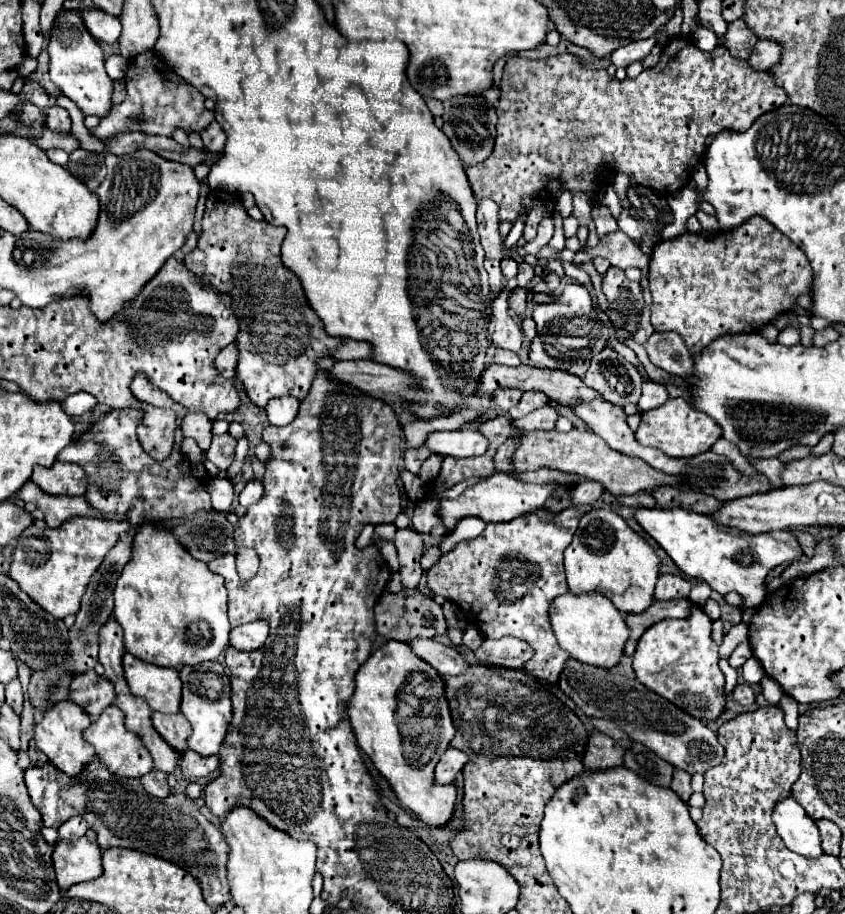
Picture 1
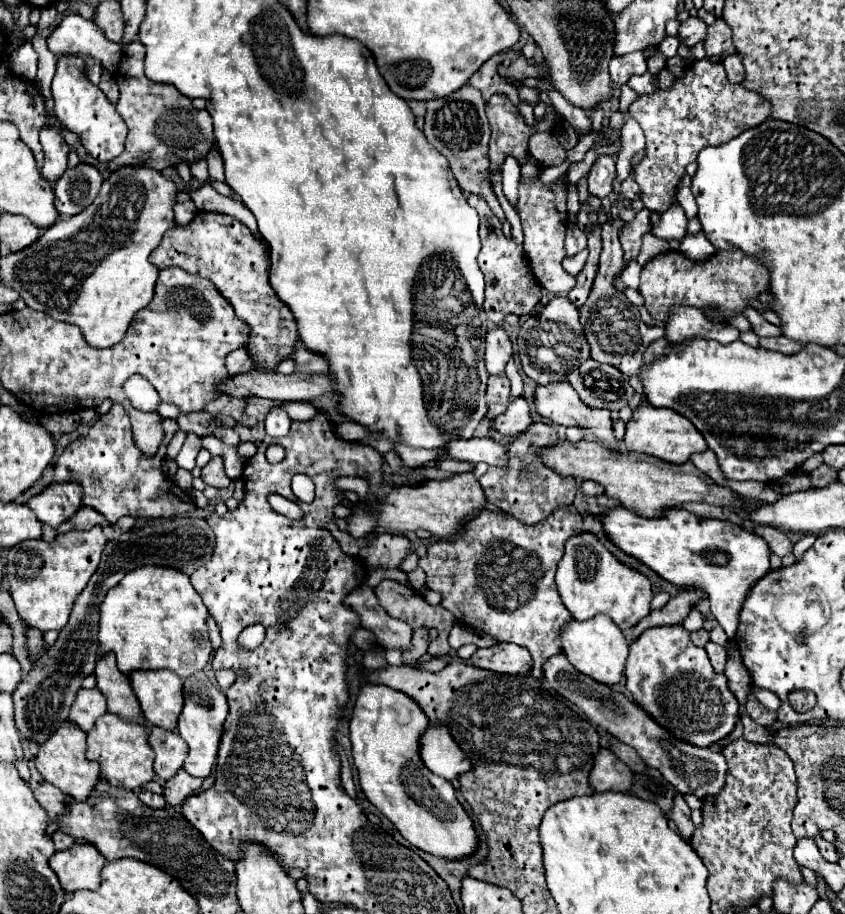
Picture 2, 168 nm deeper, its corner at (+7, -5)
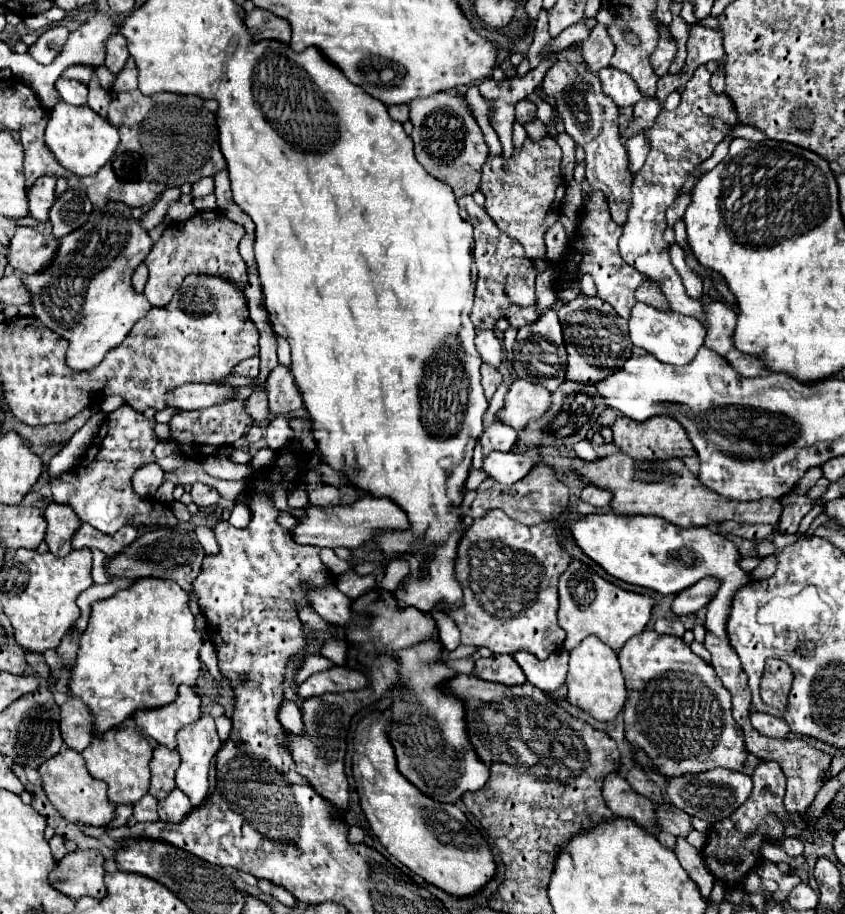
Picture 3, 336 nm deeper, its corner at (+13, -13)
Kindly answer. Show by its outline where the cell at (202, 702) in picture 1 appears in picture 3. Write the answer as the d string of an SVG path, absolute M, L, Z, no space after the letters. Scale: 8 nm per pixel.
M202 714L196 722L180 728L178 732L178 752L182 756L182 764L178 768L178 776L176 776L176 786L188 794L188 798L192 800L192 806L200 806L208 794L208 768L210 768L210 762L212 758L216 756L216 752L220 750L222 746L222 740L218 738L218 732L216 732L216 724L214 724L214 718L210 714Z

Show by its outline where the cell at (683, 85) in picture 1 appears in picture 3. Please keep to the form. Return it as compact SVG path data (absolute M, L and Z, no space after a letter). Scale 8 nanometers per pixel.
M704 66L698 68L682 92L680 106L672 112L662 110L656 116L654 126L640 130L650 142L650 154L630 186L632 204L628 210L628 220L624 224L624 234L620 238L620 254L626 264L632 264L638 272L646 274L646 278L664 284L662 288L674 312L690 314L702 324L706 322L704 304L686 294L682 278L670 262L668 244L662 238L666 230L664 212L674 202L678 190L686 182L686 176L692 172L692 168L708 160L714 148L730 134L734 126L738 126L738 114L734 110L732 100L728 96L716 94L710 86L710 72Z

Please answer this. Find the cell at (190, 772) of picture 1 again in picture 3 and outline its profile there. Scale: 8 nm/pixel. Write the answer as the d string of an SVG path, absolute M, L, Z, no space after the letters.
M174 788L166 796L166 800L158 802L158 816L164 822L180 822L190 810L192 810L190 798L180 788Z

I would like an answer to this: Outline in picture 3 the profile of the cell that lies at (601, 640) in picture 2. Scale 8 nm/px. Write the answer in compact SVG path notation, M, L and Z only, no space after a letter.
M588 636L574 650L570 650L568 656L570 656L568 676L566 676L568 702L572 706L588 712L596 720L602 720L602 722L614 720L626 702L624 676L620 672L616 652L608 644L598 640L598 636Z

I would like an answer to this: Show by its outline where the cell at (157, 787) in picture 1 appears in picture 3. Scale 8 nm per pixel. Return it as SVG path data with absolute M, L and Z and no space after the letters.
M152 794L142 796L142 800L134 804L134 820L136 822L156 822L158 820L156 806L158 806L158 800Z

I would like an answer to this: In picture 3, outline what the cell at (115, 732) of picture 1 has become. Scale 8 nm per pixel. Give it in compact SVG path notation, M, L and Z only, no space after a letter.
M112 728L96 736L88 748L82 750L88 772L108 784L108 798L116 804L136 804L150 786L150 760L152 744L136 728Z

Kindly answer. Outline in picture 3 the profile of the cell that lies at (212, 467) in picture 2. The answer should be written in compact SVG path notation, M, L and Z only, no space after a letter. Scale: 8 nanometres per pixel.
M200 482L192 484L190 494L192 494L192 502L196 502L200 508L202 508L202 506L206 506L206 508L216 506L218 500L220 500L220 494L218 494L216 488L210 488L210 486L200 484Z

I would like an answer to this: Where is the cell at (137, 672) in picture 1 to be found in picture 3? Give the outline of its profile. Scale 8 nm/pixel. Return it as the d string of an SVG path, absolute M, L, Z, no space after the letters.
M180 686L174 702L160 708L144 708L134 712L136 726L154 738L158 744L176 748L176 732L198 720L200 716L200 698L190 686Z

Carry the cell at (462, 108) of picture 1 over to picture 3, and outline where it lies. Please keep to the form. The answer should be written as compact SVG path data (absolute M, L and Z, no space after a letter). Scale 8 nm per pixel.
M438 92L430 98L412 100L410 120L414 124L412 140L416 158L426 168L426 172L450 184L456 198L472 196L480 186L482 164L488 158L488 146L464 96L458 92Z

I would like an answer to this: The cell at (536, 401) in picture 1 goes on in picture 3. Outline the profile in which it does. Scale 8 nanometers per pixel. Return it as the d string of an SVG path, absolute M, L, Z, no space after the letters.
M498 420L494 424L490 424L480 436L480 444L484 448L484 454L490 454L494 450L510 452L512 446L516 444L516 440L518 440L516 430L504 422L498 422Z

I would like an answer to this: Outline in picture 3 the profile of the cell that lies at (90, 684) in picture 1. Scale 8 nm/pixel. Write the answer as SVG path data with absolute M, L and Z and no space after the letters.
M76 696L66 700L60 712L60 730L66 746L82 752L94 740L94 714Z

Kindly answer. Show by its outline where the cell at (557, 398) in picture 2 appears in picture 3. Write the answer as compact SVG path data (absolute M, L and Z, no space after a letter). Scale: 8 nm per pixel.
M516 378L510 386L498 420L510 424L514 430L524 430L530 420L542 418L552 406L552 392L540 384Z

